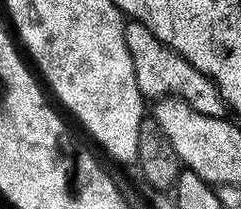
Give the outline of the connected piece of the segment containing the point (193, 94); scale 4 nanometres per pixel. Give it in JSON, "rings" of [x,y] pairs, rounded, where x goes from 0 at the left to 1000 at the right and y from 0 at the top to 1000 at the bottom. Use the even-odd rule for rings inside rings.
{"rings":[[[539,96],[523,124],[523,196],[531,201],[531,239],[548,258],[548,316],[564,335],[564,411],[589,435],[593,464],[743,459],[751,478],[780,488],[780,507],[797,507],[797,526],[813,526],[830,545],[863,545],[867,555],[925,550],[921,455],[900,411],[813,316],[797,316],[797,297],[780,297],[743,249],[722,249],[680,201],[664,201],[647,182],[647,163],[631,163],[631,144],[614,144],[614,124],[598,124],[577,96]]]}

